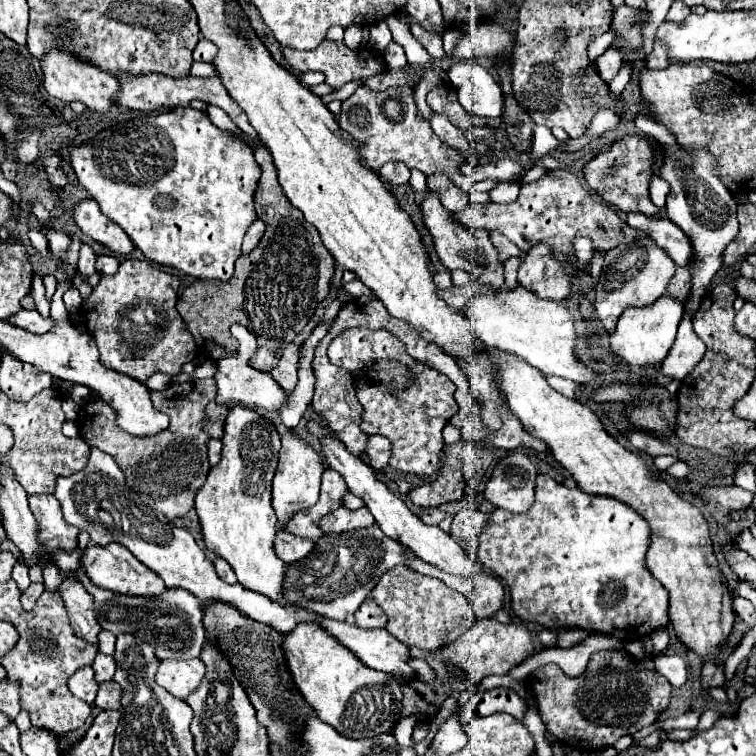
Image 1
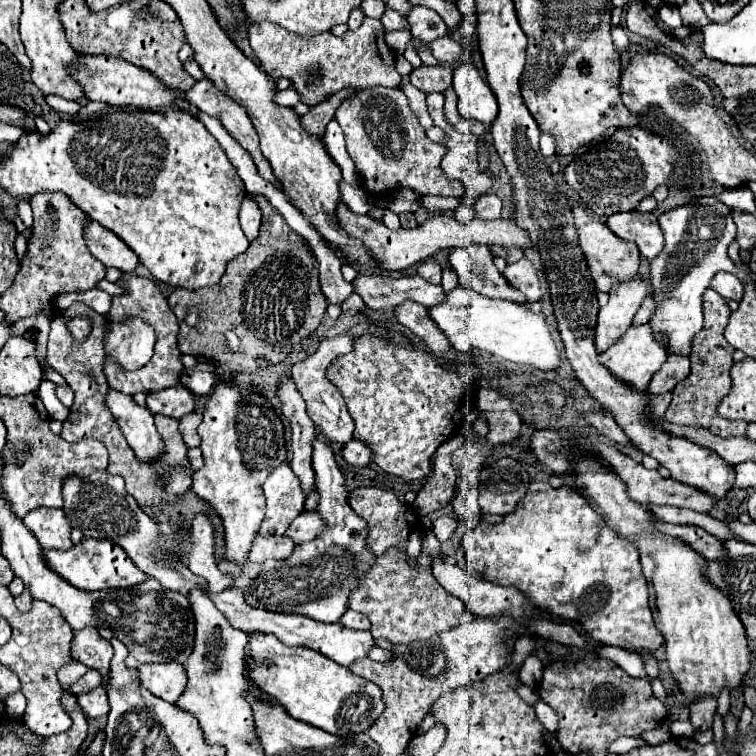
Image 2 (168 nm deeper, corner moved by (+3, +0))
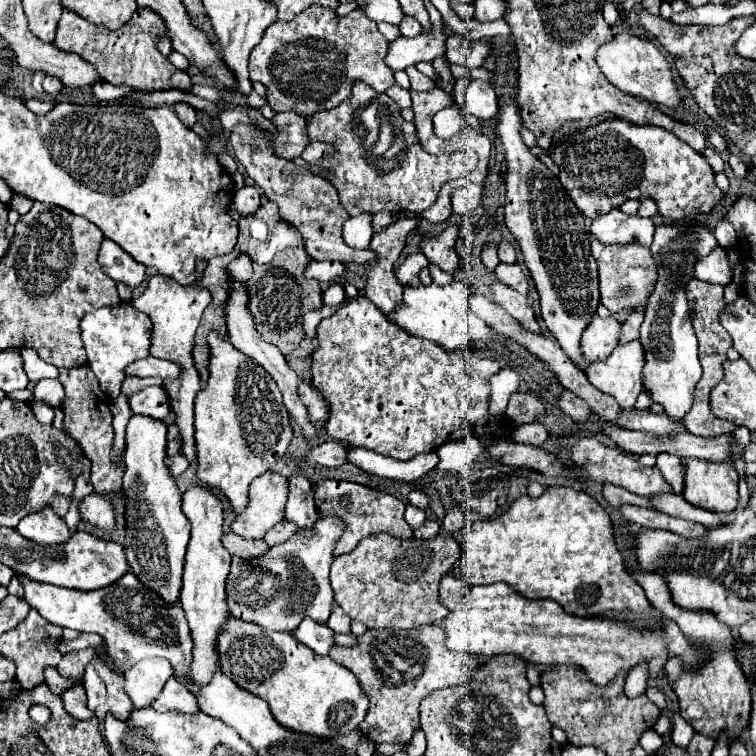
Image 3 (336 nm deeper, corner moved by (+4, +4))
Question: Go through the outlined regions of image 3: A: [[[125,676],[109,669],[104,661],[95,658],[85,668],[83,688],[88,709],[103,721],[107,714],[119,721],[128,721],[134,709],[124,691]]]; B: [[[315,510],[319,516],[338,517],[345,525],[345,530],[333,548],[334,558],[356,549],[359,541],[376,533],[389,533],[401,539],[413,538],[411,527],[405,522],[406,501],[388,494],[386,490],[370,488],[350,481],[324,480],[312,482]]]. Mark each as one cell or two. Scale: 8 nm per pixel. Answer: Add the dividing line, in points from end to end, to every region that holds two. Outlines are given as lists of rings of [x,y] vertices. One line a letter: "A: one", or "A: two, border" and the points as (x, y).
A: one
B: one

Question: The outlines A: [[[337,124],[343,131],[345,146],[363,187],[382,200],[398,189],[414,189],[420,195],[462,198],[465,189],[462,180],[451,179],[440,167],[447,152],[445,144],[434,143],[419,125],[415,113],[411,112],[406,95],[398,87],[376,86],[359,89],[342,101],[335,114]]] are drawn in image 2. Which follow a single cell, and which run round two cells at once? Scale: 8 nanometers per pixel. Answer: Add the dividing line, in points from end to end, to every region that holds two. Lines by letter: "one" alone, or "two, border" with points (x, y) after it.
A: one

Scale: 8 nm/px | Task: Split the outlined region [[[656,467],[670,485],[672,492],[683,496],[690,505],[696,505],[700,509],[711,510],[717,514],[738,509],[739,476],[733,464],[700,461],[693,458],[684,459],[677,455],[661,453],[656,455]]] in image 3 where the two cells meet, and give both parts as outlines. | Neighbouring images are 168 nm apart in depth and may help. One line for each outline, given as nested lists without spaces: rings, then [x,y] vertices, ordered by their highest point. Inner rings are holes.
[[[669,453],[656,455],[656,467],[670,485],[672,492],[680,496],[685,485],[685,465],[686,460],[683,457]]]
[[[686,458],[682,496],[690,505],[715,513],[738,509],[739,476],[733,464]]]

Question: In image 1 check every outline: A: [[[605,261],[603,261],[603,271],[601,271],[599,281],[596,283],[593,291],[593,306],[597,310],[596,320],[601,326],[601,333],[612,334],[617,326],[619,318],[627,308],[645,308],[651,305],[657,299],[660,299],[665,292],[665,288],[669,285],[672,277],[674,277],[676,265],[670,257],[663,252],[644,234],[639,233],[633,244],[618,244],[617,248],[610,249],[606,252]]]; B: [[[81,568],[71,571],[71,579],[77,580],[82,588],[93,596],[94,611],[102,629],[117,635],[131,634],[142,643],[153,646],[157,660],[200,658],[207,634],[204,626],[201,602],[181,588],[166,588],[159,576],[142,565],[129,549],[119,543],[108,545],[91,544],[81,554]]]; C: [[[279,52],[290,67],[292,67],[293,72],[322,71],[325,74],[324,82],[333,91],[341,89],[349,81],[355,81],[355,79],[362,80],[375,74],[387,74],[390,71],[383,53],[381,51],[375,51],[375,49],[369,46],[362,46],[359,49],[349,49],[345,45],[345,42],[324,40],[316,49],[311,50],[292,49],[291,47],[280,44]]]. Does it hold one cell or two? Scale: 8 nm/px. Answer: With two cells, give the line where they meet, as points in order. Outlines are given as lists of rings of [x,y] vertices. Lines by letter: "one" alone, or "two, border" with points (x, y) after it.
A: one
B: two, border (82, 567), (84, 574), (96, 586), (113, 592), (151, 596), (166, 589)
C: one

